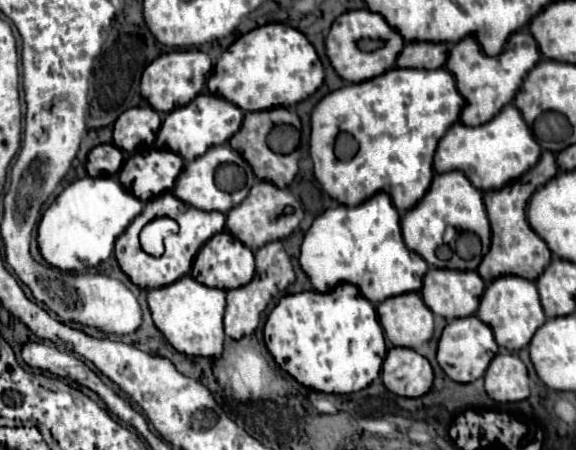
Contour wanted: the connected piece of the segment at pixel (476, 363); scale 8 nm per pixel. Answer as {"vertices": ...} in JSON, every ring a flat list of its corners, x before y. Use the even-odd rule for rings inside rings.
{"vertices":[[465,316,449,322,441,334,437,360,439,366,445,370,445,374,455,382,473,382,481,378,497,354,497,342,493,338,493,332,487,324,483,324,477,316]]}

